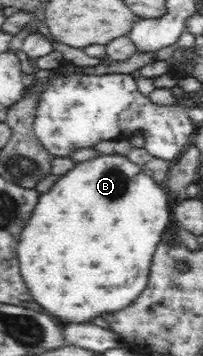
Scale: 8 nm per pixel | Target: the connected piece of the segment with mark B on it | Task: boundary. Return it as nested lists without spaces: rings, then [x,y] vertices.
[[[113,154],[113,156],[101,156],[80,164],[76,164],[75,168],[65,176],[59,178],[51,192],[41,194],[37,205],[33,210],[33,216],[29,220],[29,224],[25,226],[25,230],[21,232],[21,240],[17,246],[17,260],[21,264],[20,275],[24,280],[28,292],[31,293],[33,301],[36,302],[37,309],[45,310],[49,317],[53,317],[62,325],[67,324],[91,324],[94,318],[102,314],[115,313],[121,309],[127,309],[145,290],[148,284],[149,271],[152,263],[153,255],[156,247],[163,241],[164,234],[170,228],[172,220],[171,208],[169,208],[169,192],[164,186],[159,186],[149,177],[139,165],[133,164],[133,161],[125,158],[125,155]]]

